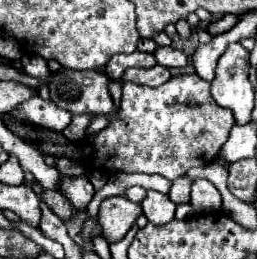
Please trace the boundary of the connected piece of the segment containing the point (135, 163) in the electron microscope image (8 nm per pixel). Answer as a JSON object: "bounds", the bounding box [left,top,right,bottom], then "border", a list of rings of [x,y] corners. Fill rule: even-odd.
{"bounds":[84,75,234,181],"border":[[[178,75],[158,87],[134,83],[122,85],[122,101],[114,121],[102,131],[86,135],[92,157],[84,171],[102,173],[158,173],[170,181],[182,177],[190,167],[212,163],[226,143],[234,115],[218,107],[210,95],[210,83],[198,75]]]}

